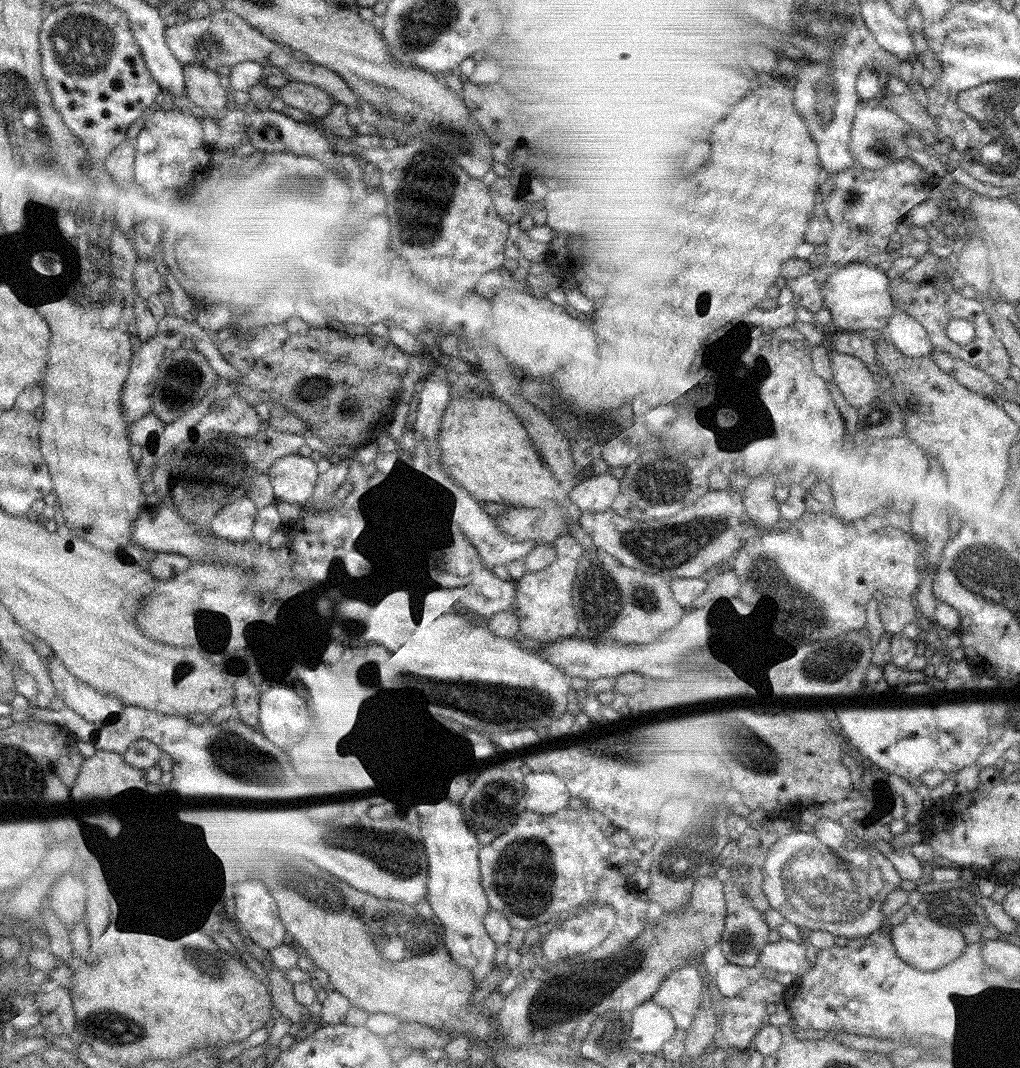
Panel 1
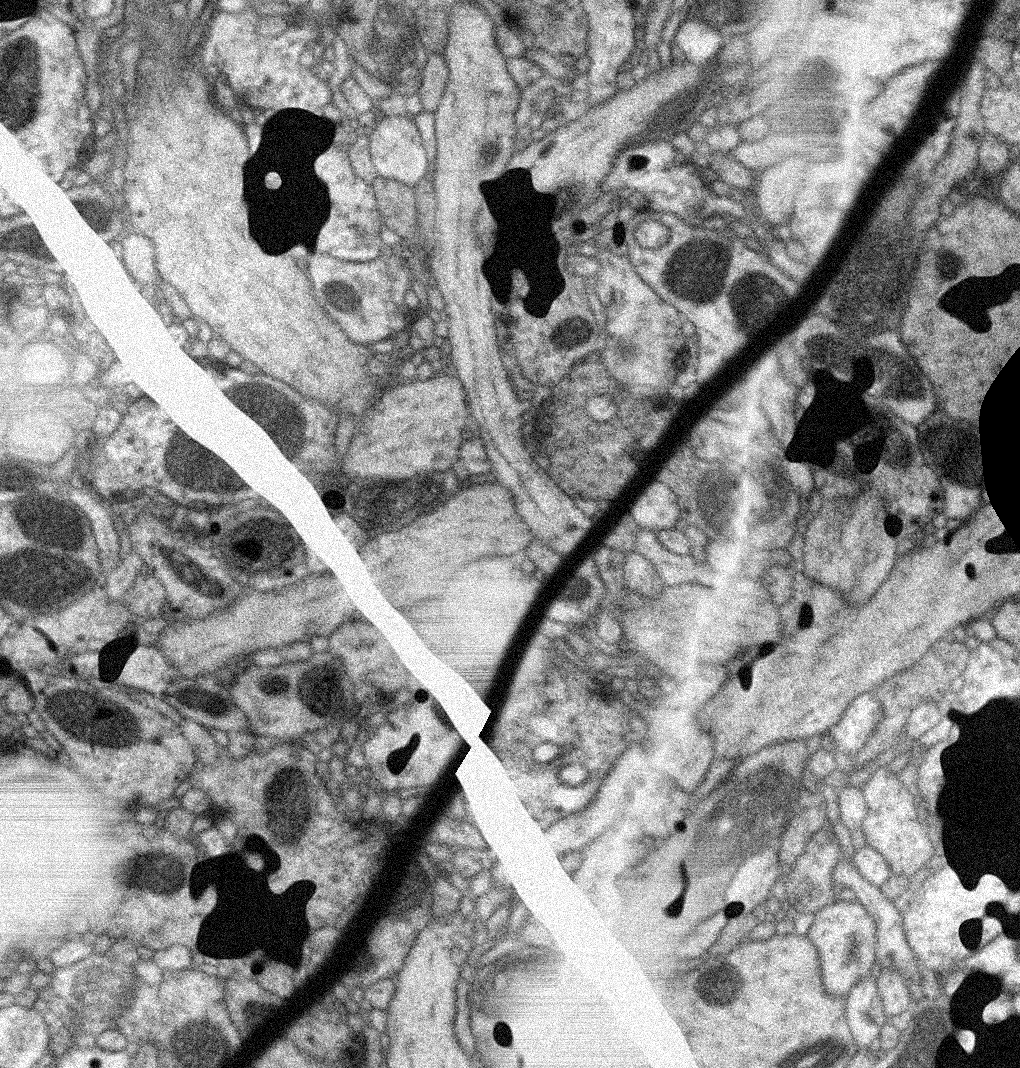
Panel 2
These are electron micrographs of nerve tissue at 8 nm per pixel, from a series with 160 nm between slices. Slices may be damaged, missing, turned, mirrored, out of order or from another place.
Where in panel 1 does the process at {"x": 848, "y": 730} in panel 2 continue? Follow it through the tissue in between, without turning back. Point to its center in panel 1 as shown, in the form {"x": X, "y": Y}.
{"x": 90, "y": 705}

